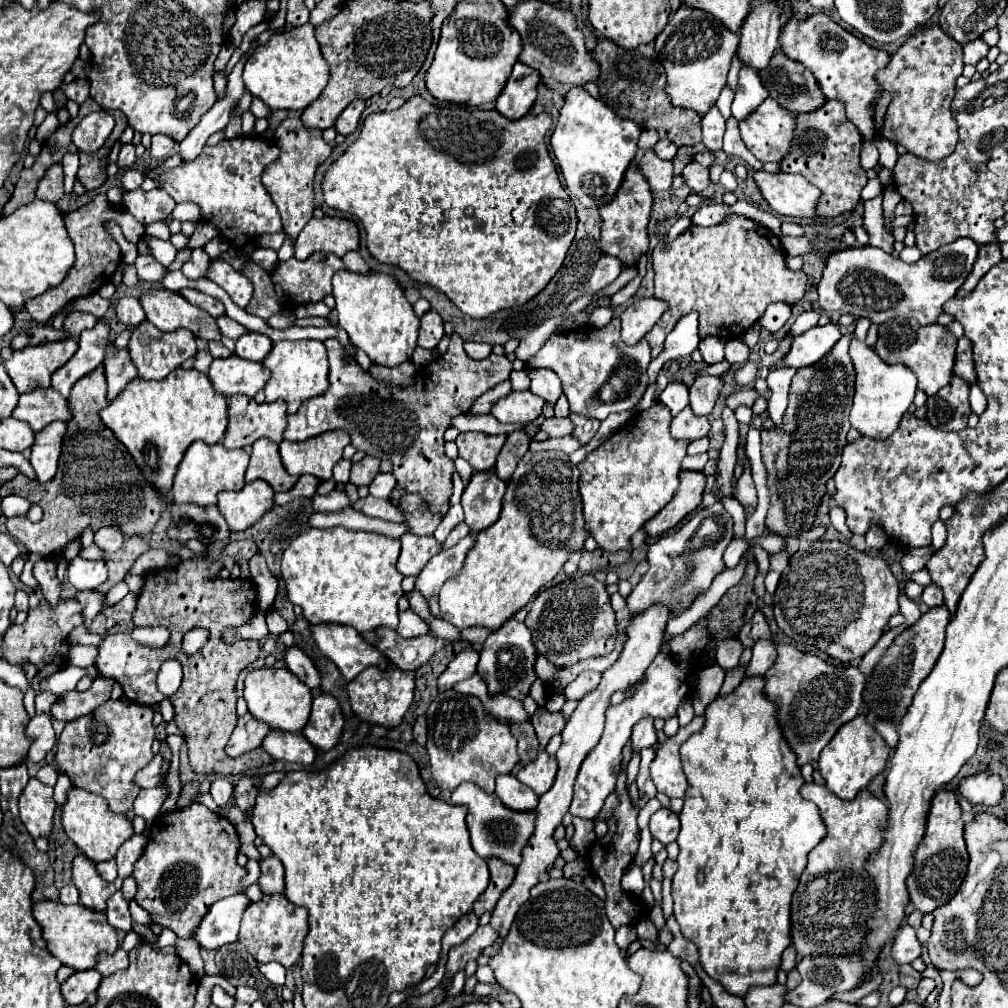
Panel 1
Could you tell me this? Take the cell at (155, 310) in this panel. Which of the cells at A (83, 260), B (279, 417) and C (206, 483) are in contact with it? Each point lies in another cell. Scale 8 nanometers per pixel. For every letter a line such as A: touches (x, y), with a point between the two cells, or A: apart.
A: apart
B: apart
C: apart

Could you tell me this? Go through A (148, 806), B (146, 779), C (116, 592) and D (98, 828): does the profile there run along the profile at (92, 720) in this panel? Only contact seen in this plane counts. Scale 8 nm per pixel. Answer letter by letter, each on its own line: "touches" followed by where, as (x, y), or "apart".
A: touches (135, 798)
B: touches (139, 770)
C: apart
D: touches (101, 797)

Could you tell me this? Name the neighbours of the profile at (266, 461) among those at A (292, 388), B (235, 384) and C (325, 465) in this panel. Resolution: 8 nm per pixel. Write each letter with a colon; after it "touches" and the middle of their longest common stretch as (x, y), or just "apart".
A: apart
B: apart
C: touches (283, 464)

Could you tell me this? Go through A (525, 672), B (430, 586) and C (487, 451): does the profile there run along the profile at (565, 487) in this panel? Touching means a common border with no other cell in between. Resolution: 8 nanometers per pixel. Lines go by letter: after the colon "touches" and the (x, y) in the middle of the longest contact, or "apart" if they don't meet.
A: touches (502, 623)
B: touches (461, 566)
C: apart

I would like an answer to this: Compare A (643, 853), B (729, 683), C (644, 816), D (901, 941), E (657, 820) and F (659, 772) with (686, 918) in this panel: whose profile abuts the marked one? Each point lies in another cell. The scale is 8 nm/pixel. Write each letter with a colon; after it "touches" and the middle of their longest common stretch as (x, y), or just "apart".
A: apart
B: touches (733, 690)
C: apart
D: apart
E: touches (679, 827)
F: touches (680, 755)

